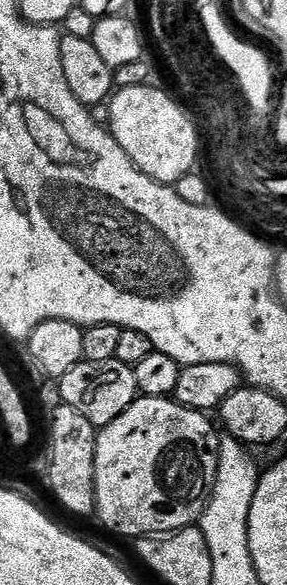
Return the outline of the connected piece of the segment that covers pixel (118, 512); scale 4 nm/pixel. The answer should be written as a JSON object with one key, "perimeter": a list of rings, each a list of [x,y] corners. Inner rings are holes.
{"perimeter":[[[139,396],[112,424],[101,427],[98,430],[96,440],[96,518],[99,518],[108,529],[114,534],[123,534],[126,538],[137,540],[139,538],[149,538],[151,536],[165,536],[174,533],[175,530],[183,530],[195,525],[206,511],[206,506],[210,503],[210,494],[214,491],[216,484],[216,472],[218,471],[218,444],[220,441],[220,430],[217,425],[209,422],[207,415],[201,410],[189,410],[181,403],[169,398],[147,398]]]}

